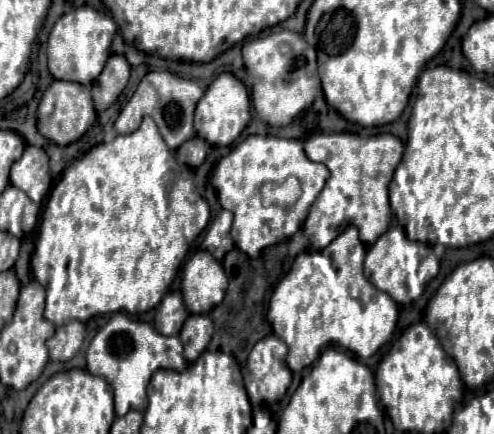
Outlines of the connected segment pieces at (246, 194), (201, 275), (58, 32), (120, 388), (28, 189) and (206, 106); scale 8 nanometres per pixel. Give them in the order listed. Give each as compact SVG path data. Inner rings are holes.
M250 135L246 137L238 147L234 147L226 157L220 159L212 173L212 185L218 193L220 205L234 213L232 223L232 239L240 251L244 251L248 257L256 259L260 257L262 249L282 243L290 239L306 221L308 209L322 191L326 183L326 167L322 163L314 163L306 157L302 141L298 139L280 139L270 135ZM286 177L298 177L302 183L302 195L296 201L294 207L282 209L282 207L264 207L260 203L260 187L264 181L284 181Z
M198 251L184 265L181 287L186 309L190 313L206 315L224 299L228 277L226 273L222 275L222 265L208 251Z
M80 7L72 13L62 15L48 39L48 69L54 79L76 81L82 85L90 85L100 71L104 69L106 59L110 57L110 43L116 33L116 23L92 7Z
M114 313L110 321L96 333L86 351L88 371L92 375L104 377L114 387L116 415L122 417L128 411L144 411L148 407L146 387L156 369L184 371L186 359L182 355L182 343L178 337L166 337L158 333L152 325L134 321L126 313Z
M28 145L24 155L12 165L10 181L22 189L34 203L42 203L52 185L48 155L40 147Z
M232 73L218 75L206 89L204 97L198 101L194 117L196 135L208 141L210 145L230 145L240 137L248 121L250 121L250 99L244 83L238 81Z

